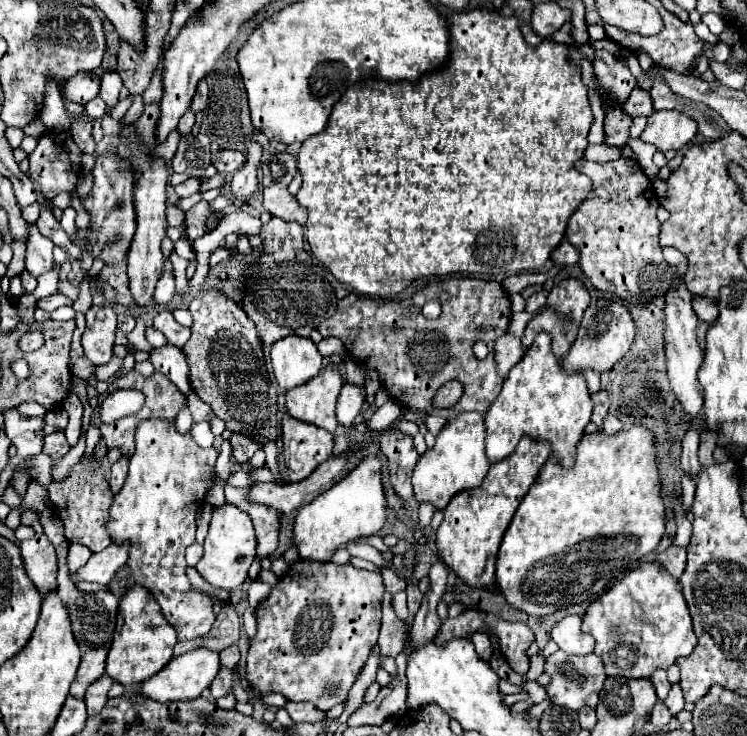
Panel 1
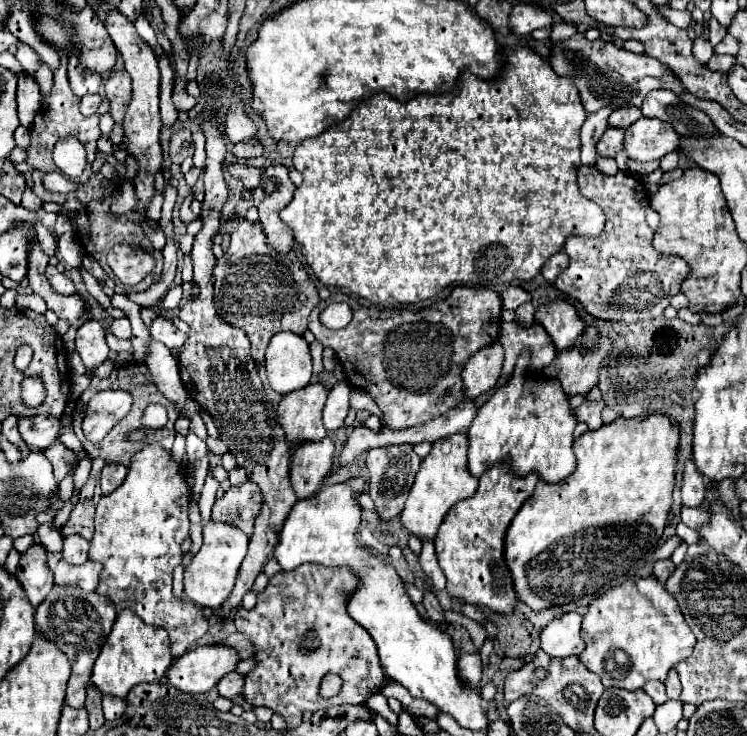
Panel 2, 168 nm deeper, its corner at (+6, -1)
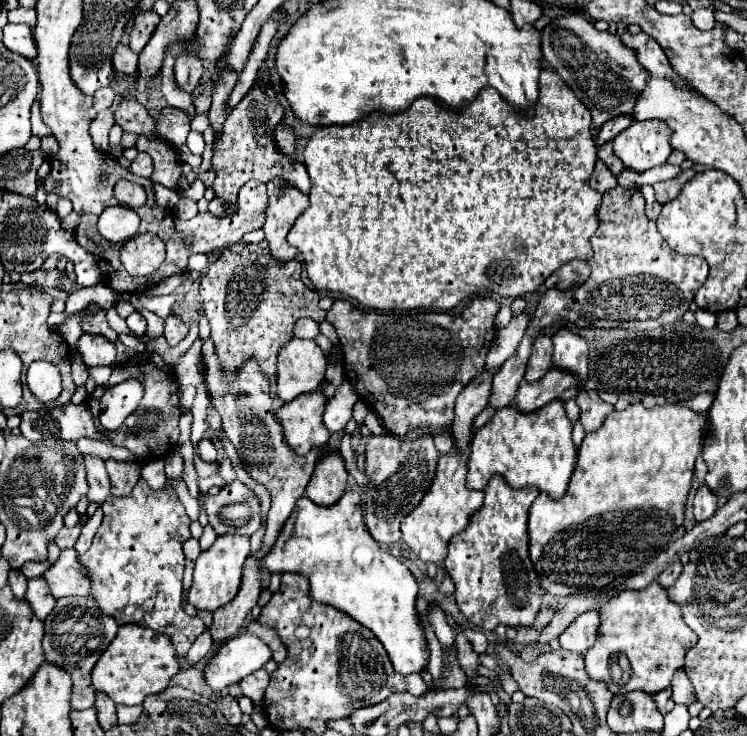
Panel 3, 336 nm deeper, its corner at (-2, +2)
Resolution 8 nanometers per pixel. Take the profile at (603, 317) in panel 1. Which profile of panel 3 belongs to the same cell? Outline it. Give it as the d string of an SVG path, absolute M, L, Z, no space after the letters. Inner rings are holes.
M551 368L537 382L521 380L513 406L519 412L535 412L547 406L551 400L565 402L569 398L575 398L577 394L577 380L573 380L573 376L569 376L567 372L557 372L557 368Z

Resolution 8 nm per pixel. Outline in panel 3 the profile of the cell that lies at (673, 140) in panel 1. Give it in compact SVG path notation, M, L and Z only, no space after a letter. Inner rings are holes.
M657 120L633 122L613 138L613 154L627 170L633 172L645 172L653 166L661 166L671 154L669 132L665 132Z

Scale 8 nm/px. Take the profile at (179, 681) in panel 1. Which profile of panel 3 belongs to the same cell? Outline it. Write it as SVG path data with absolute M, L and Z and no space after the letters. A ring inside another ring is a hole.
M241 632L241 636L235 636L233 640L227 640L219 650L217 656L211 656L205 666L205 680L213 690L223 690L231 684L237 684L243 680L243 676L249 676L251 672L263 668L271 660L269 646L257 638L251 632Z

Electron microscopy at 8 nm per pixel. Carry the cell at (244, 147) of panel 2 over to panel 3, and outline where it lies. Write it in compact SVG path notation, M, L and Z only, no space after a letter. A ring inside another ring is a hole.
M279 124L275 128L275 140L277 140L277 146L281 148L281 152L285 152L287 156L291 156L295 152L295 142L297 142L297 136L295 136L295 130L287 124Z

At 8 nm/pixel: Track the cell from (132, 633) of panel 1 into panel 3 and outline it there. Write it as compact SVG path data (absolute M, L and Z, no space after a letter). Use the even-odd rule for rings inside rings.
M137 624L121 626L113 642L97 660L91 680L95 690L105 692L115 704L143 704L147 696L161 694L169 680L179 672L179 660L175 658L173 644L167 636L157 636L153 630L137 628Z

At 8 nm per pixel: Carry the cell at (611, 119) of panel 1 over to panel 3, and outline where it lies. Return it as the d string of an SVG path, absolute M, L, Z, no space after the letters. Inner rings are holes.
M611 142L609 144L603 144L599 150L597 150L597 160L601 160L615 176L619 176L621 172L623 172L623 164L613 156L613 152L611 152L613 148L611 148Z

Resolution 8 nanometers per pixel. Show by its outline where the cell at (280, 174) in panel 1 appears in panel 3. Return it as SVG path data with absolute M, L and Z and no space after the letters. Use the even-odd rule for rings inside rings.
M273 180L273 184L267 184L267 192L269 210L263 232L269 242L269 254L279 262L287 262L297 258L299 252L289 246L285 238L295 220L309 208L309 198L295 188L289 188L289 184L281 184L281 180Z

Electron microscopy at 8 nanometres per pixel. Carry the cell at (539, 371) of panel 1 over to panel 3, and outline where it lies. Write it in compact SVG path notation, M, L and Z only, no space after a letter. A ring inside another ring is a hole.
M553 400L553 404L529 414L521 414L513 406L497 410L495 416L475 432L471 442L467 488L485 490L489 478L499 474L511 488L535 486L553 500L563 498L577 462L577 448L571 440L571 430L573 426L565 416L561 400Z

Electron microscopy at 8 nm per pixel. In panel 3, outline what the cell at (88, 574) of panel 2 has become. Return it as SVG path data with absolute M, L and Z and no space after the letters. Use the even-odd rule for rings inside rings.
M73 548L61 550L59 560L43 572L49 592L55 600L65 596L89 596L89 580L77 568L77 552Z

